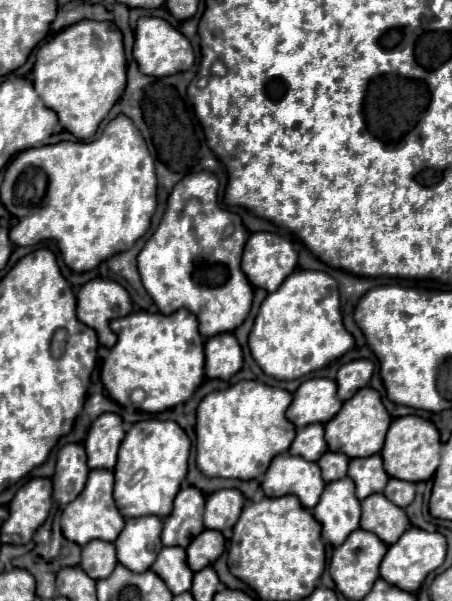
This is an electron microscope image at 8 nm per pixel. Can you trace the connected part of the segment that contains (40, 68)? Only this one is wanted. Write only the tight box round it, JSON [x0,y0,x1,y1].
[32,20,126,140]

